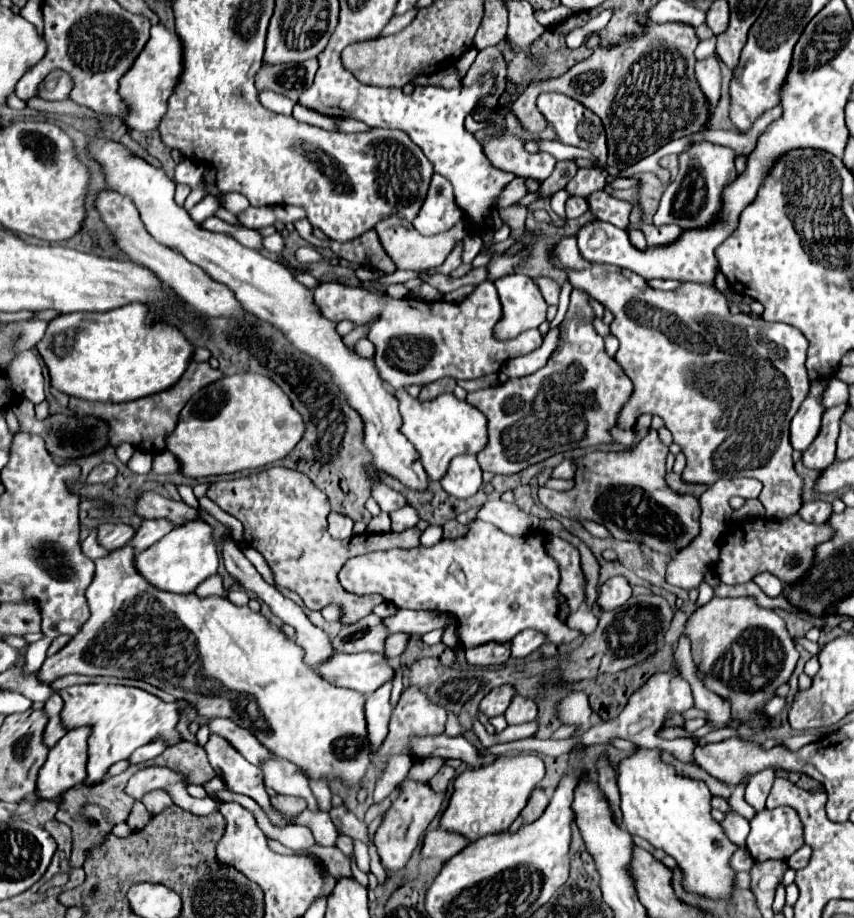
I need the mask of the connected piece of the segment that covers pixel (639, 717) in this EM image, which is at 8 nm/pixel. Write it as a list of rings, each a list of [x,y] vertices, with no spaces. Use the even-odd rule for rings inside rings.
[[[656,673],[654,677],[648,679],[648,683],[646,683],[644,687],[640,687],[640,689],[630,697],[628,705],[624,707],[624,711],[622,711],[616,719],[604,721],[602,725],[594,725],[584,737],[580,737],[578,740],[568,738],[564,740],[549,739],[546,741],[534,741],[534,745],[536,745],[536,747],[534,747],[534,753],[536,753],[538,749],[542,749],[542,753],[546,753],[546,755],[558,757],[561,754],[569,753],[577,742],[588,747],[594,745],[594,743],[608,743],[610,737],[622,737],[622,739],[628,739],[628,741],[632,741],[632,743],[636,743],[636,745],[640,745],[640,747],[644,745],[644,747],[648,747],[648,749],[659,748],[665,750],[679,761],[698,767],[693,758],[693,750],[696,746],[694,740],[687,742],[687,744],[669,744],[669,741],[656,737],[656,731],[664,725],[664,719],[666,719],[670,713],[680,715],[682,711],[690,709],[693,705],[694,699],[692,691],[690,691],[690,685],[688,685],[682,677],[678,677],[678,675],[674,675],[674,673]]]

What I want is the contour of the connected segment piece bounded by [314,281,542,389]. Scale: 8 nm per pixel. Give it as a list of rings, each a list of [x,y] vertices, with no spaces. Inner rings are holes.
[[[492,281],[476,285],[462,303],[426,303],[416,297],[376,297],[360,287],[348,287],[342,283],[320,283],[314,291],[314,299],[322,315],[336,323],[352,319],[356,325],[364,325],[364,313],[370,313],[370,319],[374,321],[368,339],[376,345],[374,361],[380,377],[394,389],[428,385],[442,377],[478,379],[498,373],[508,359],[528,355],[542,345],[538,329],[524,331],[510,341],[498,341],[492,337],[492,327],[502,315],[502,305]]]

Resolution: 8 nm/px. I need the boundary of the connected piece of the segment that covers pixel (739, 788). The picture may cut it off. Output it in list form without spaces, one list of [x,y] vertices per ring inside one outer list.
[[[744,781],[743,783],[735,786],[728,803],[732,809],[750,821],[756,814],[756,811],[748,805],[744,799],[746,785],[747,781]]]

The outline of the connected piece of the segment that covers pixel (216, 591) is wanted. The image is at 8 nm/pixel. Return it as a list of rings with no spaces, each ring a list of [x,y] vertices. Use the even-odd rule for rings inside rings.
[[[212,575],[208,577],[198,589],[196,589],[198,597],[210,597],[210,595],[224,595],[224,587],[220,575]]]

